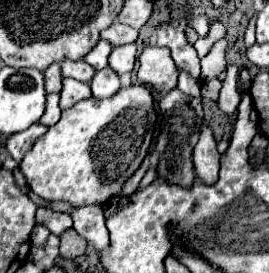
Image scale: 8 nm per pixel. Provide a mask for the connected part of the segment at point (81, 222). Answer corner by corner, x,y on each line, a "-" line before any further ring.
32,193
32,199
38,203
38,205
50,205
54,211
64,211
68,213
72,219
74,219
74,229
78,231
78,235
82,235
88,243
94,245
94,249
100,253
106,249
106,245
110,245
110,239
108,239
108,229
106,229
106,217
102,215
104,209
98,207
98,205
92,205
92,207
78,207
78,209
72,209
70,205
66,203
46,203
44,199
40,199
36,193

